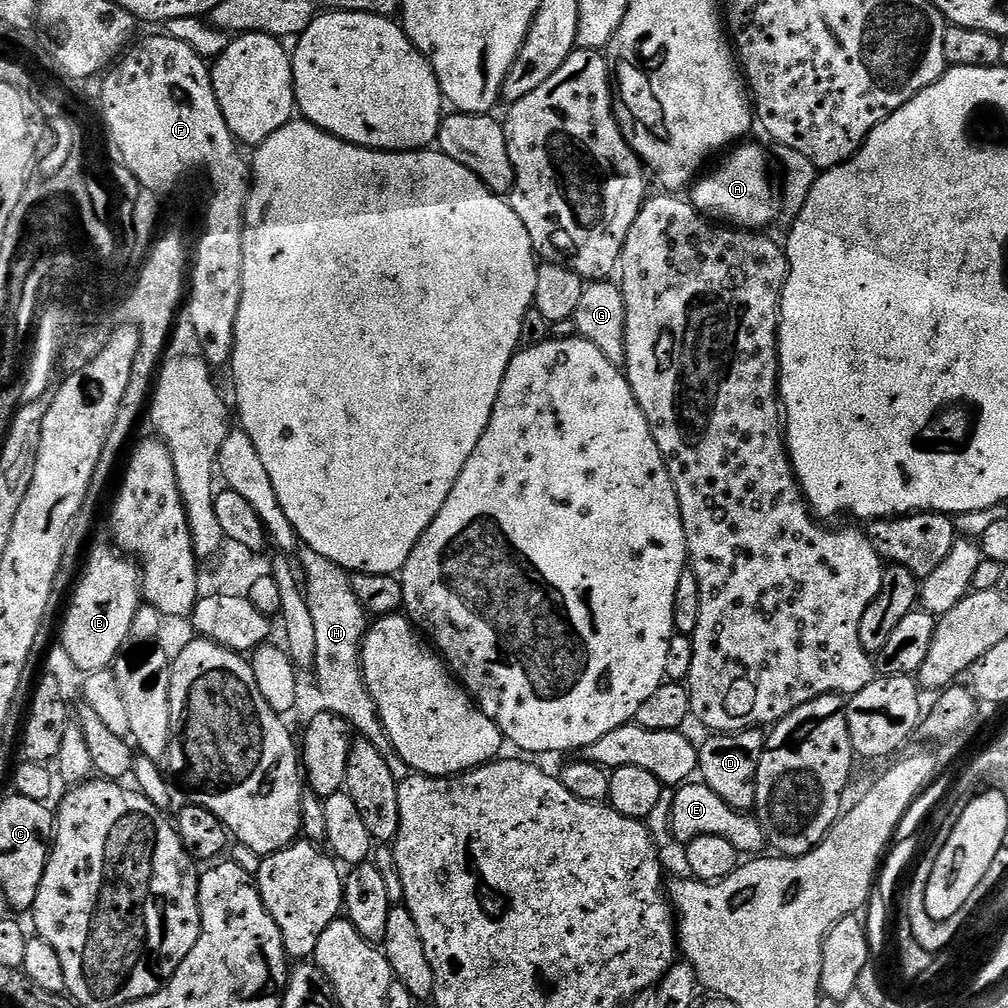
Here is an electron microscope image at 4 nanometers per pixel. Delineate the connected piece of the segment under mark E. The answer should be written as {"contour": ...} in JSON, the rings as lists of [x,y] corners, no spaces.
{"contour":[[[685,782],[673,792],[676,793],[673,794],[672,805],[668,808],[668,828],[680,846],[687,846],[699,836],[717,836],[726,838],[726,842],[730,842],[730,846],[734,846],[741,854],[760,854],[763,853],[760,851],[765,851],[764,832],[760,829],[755,815],[738,812],[726,802],[722,802],[722,798],[718,798],[718,794],[710,790],[710,786],[702,782]]]}

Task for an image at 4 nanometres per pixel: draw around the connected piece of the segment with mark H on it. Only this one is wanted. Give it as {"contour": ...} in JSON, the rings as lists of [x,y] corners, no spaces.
{"contour":[[[301,547],[299,556],[302,589],[307,597],[310,615],[314,618],[317,650],[314,683],[322,694],[325,712],[341,716],[359,739],[370,741],[374,750],[386,758],[386,766],[390,766],[390,774],[394,774],[397,782],[404,780],[410,774],[409,766],[398,754],[398,750],[394,750],[368,688],[364,685],[364,671],[360,669],[360,647],[364,644],[364,633],[368,630],[370,620],[354,594],[352,576],[342,566],[330,562],[330,558],[322,558],[322,554],[313,548]]]}

